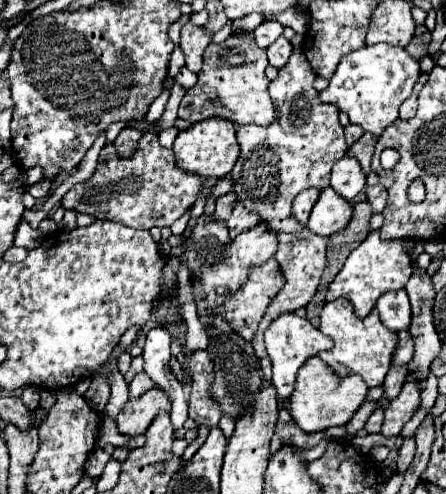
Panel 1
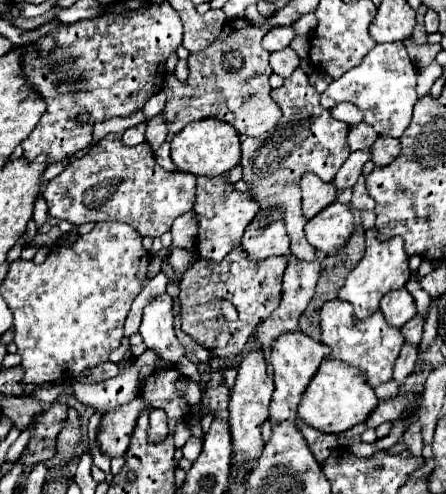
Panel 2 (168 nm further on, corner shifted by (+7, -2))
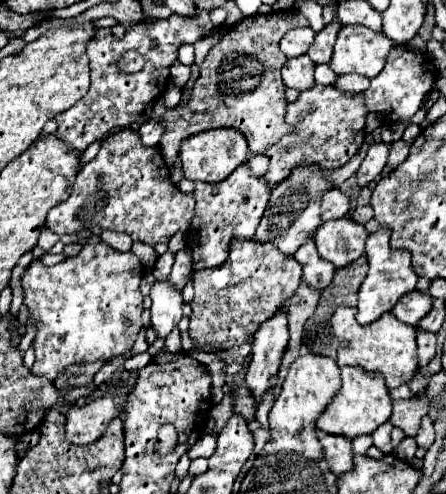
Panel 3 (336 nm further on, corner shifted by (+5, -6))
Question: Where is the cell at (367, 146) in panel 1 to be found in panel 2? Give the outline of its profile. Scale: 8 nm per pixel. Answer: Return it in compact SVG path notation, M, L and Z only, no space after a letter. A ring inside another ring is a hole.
M380 136L380 138L372 144L370 150L372 150L372 156L374 156L374 164L376 164L376 166L388 166L388 164L392 164L392 160L396 160L396 156L400 154L400 140Z

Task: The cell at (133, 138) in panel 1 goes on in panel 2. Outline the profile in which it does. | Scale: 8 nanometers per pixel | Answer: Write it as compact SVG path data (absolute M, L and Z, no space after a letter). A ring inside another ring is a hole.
M146 122L140 124L140 126L134 126L134 128L128 128L124 134L122 134L122 140L124 144L128 146L136 146L136 144L142 144L146 138L144 138L144 132L146 132Z

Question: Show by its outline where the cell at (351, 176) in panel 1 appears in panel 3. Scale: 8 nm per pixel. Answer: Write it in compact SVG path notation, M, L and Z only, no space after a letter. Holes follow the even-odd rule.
M372 144L364 162L360 164L356 178L358 178L358 186L368 186L386 166L388 160L388 144Z

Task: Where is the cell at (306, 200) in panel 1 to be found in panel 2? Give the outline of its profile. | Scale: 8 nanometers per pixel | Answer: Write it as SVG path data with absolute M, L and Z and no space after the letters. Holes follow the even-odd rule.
M304 174L300 180L302 188L302 212L306 218L314 218L320 210L336 202L336 186L332 182L322 182L314 174Z

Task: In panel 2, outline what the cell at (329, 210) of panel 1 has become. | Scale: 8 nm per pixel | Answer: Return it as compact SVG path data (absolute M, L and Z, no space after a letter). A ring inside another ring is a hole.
M330 204L320 212L320 216L314 216L306 224L306 238L308 242L324 252L324 254L334 254L342 250L350 234L354 232L354 216L348 206L344 204Z

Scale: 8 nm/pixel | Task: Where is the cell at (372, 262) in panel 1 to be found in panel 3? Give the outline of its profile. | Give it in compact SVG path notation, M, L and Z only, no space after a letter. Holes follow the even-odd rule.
M388 228L376 230L366 240L366 256L368 256L370 270L368 270L368 276L364 278L364 282L358 290L358 302L356 302L356 308L358 308L356 320L362 326L378 320L384 312L392 310L392 306L400 300L400 296L414 290L414 286L418 282L418 276L410 264L410 252L408 250L392 250L388 242L390 242Z

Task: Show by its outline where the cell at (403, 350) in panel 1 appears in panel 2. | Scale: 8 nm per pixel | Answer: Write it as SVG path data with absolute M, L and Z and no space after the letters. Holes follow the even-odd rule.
M418 314L402 326L402 334L404 334L406 342L412 342L412 344L420 344L422 332L424 332L424 318L420 318Z

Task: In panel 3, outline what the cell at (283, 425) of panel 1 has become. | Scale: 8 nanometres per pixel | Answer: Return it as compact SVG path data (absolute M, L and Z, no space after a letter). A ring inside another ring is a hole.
M318 430L318 440L324 450L324 460L334 474L342 474L352 468L352 448L346 436L334 436Z

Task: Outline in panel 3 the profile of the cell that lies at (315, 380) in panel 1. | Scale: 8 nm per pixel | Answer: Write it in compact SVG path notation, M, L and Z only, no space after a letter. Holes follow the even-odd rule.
M342 366L342 388L334 394L334 400L326 406L326 412L318 416L316 424L328 434L340 434L354 438L360 434L372 434L392 414L392 400L384 384L384 376L378 372L366 372L358 366Z

